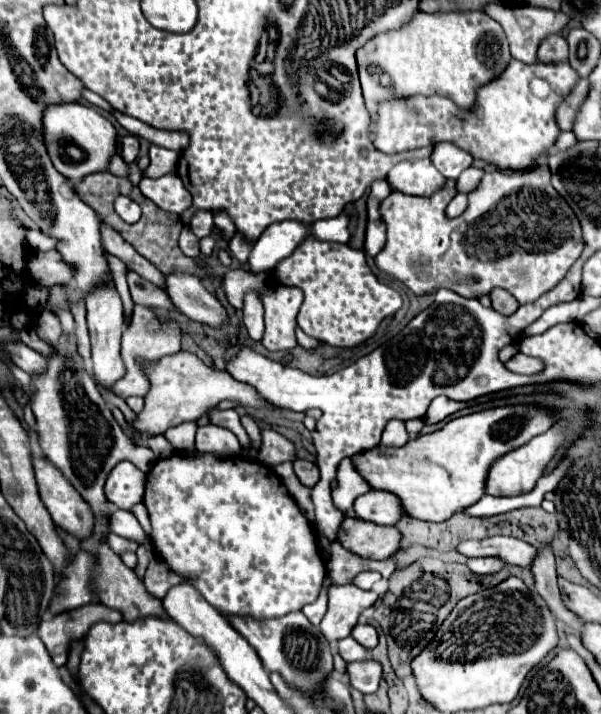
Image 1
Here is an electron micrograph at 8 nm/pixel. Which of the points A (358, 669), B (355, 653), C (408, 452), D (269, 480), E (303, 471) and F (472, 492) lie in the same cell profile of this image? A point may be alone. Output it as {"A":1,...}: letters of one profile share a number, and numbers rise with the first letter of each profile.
{"A":1,"B":2,"C":3,"D":4,"E":5,"F":3}

